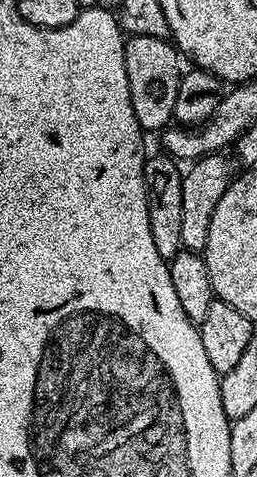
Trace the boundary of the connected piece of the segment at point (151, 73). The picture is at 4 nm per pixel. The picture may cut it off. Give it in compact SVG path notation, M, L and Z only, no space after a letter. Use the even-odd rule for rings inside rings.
M132 36L126 41L124 66L128 70L128 90L132 94L132 110L136 114L136 122L147 133L161 133L174 120L176 90L180 90L180 78L184 71L183 65L178 65L178 60L180 61L180 53L170 40L151 36Z

